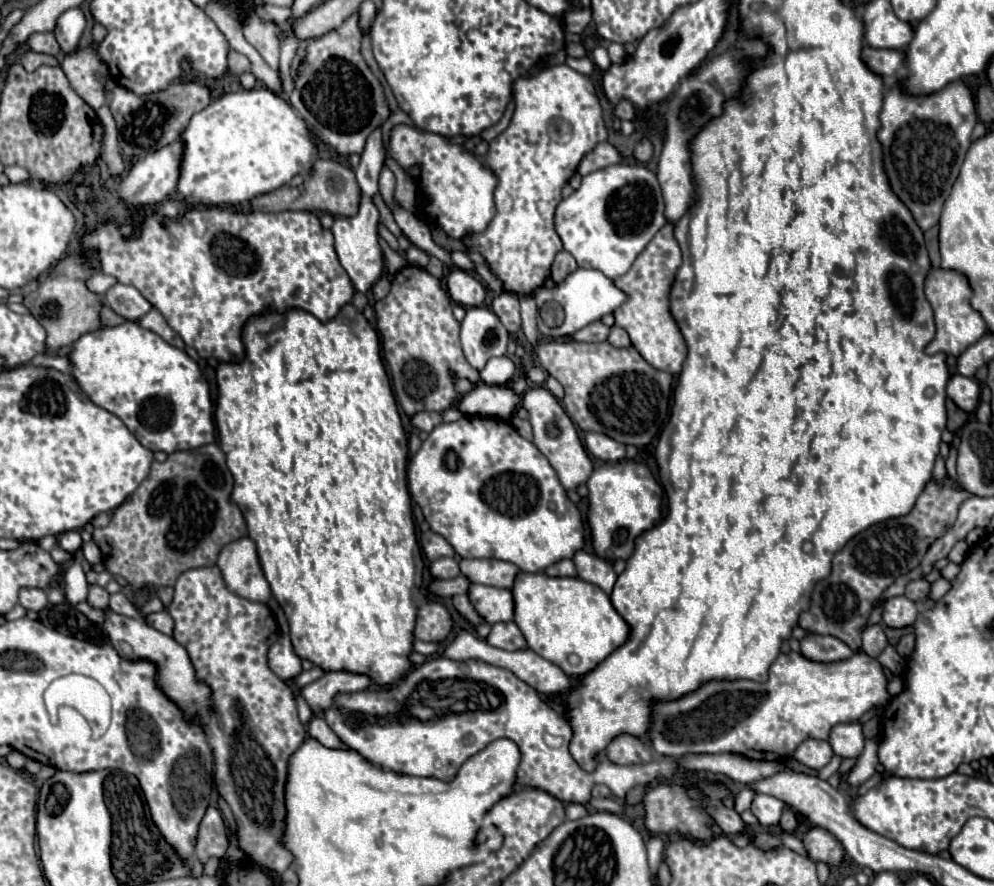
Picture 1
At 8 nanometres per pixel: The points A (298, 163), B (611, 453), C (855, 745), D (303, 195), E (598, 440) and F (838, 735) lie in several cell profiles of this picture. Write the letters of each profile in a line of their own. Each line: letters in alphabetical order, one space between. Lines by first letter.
A
B E
C F
D

